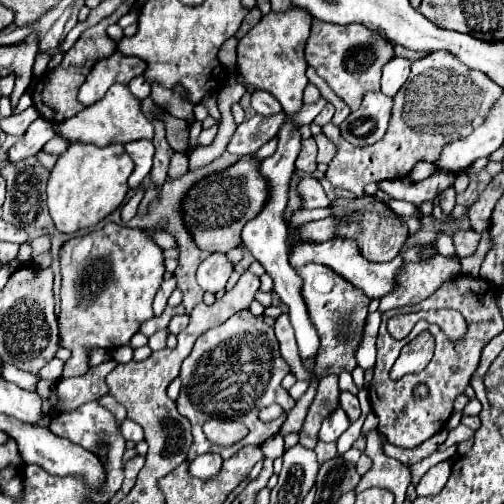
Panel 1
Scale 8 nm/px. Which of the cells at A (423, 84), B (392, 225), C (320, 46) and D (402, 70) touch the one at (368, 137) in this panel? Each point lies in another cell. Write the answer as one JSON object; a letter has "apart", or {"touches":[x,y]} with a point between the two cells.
{"A":{"touches":[373,143]},"B":"apart","C":{"touches":[363,97]},"D":{"touches":[385,95]}}

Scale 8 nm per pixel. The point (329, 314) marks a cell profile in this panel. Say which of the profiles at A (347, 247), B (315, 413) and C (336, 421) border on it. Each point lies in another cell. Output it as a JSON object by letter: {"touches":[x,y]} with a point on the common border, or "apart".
{"A":{"touches":[338,275]},"B":{"touches":[328,375]},"C":"apart"}

